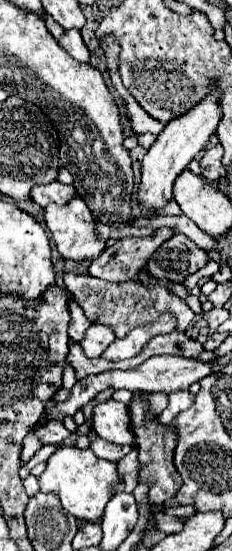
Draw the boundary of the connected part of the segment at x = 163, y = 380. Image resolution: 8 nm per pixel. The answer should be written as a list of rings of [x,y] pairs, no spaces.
[[[152,356],[148,358],[146,362],[142,362],[140,366],[132,368],[132,370],[110,370],[110,372],[102,372],[102,374],[92,374],[84,380],[78,380],[76,386],[72,388],[72,396],[58,404],[56,408],[48,410],[48,418],[58,418],[62,420],[64,414],[74,414],[78,408],[82,408],[84,404],[88,404],[98,392],[106,390],[106,388],[114,388],[114,390],[120,390],[120,388],[126,388],[130,392],[160,392],[164,390],[166,394],[170,392],[178,392],[178,390],[188,390],[188,386],[192,382],[200,382],[202,378],[206,378],[208,374],[214,372],[214,364],[210,362],[202,362],[202,360],[196,360],[196,358],[184,358],[184,356]]]

